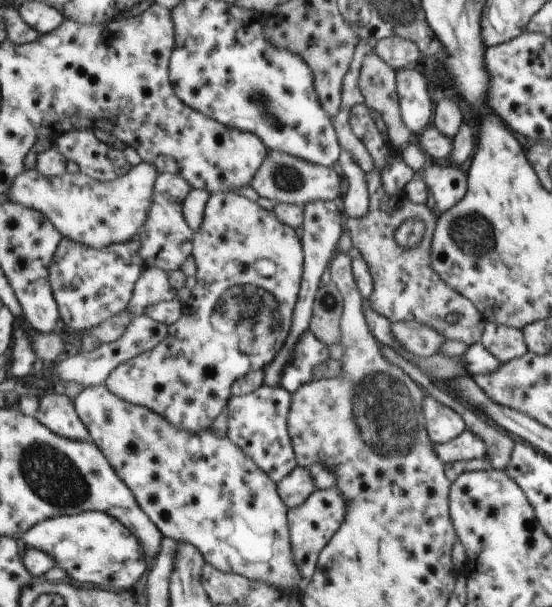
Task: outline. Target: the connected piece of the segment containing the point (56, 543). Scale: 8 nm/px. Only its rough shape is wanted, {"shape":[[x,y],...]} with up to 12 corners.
{"shape":[[104,511],[37,523],[24,548],[84,585],[132,589],[142,539]]}

